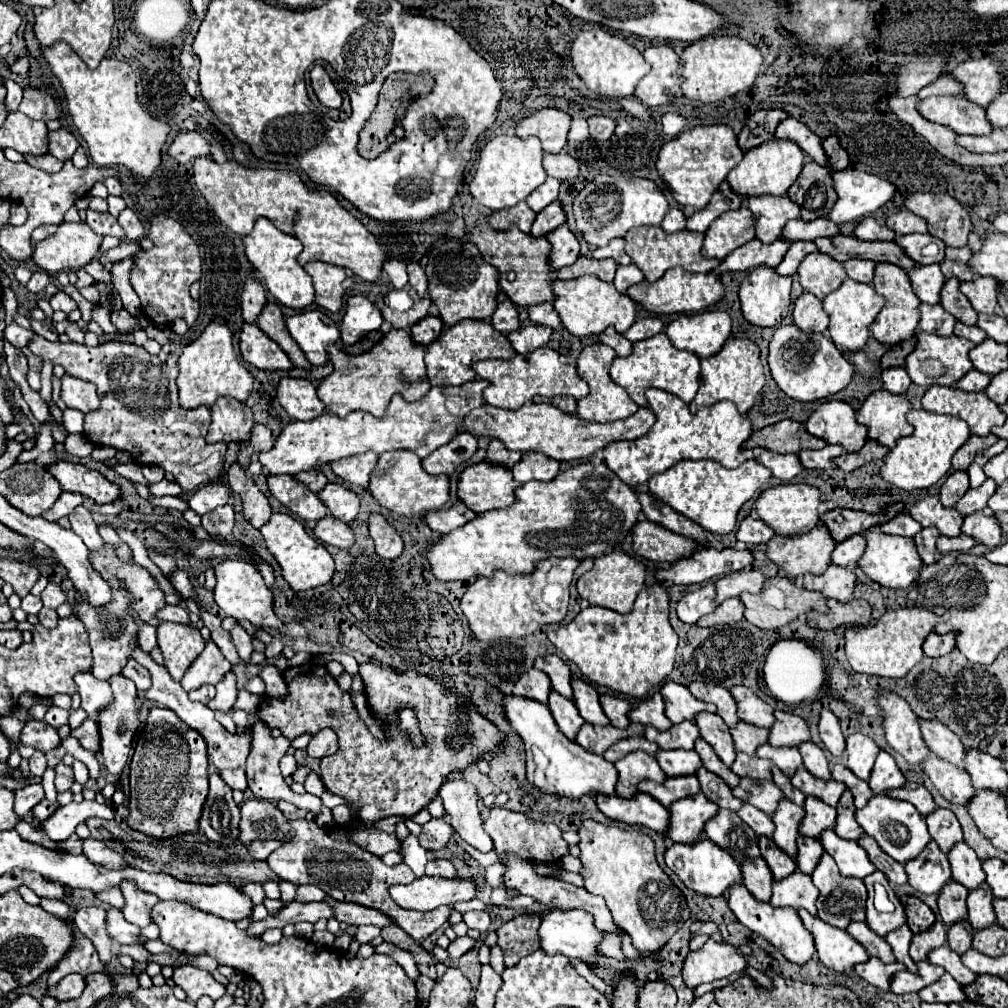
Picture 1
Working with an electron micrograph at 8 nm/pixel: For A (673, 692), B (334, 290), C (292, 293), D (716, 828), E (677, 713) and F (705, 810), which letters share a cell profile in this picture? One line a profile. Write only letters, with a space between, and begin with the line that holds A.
A E
B
C
D
F

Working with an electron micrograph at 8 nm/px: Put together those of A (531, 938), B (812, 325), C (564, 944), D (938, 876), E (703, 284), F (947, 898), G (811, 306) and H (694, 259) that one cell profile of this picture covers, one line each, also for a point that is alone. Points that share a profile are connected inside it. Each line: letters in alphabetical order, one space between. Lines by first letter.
A
B G
C
D
E
F
H

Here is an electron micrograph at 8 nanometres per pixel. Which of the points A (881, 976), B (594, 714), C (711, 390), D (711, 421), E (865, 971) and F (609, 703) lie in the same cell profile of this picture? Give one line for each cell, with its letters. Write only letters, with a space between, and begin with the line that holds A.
A E
B
C
D
F

